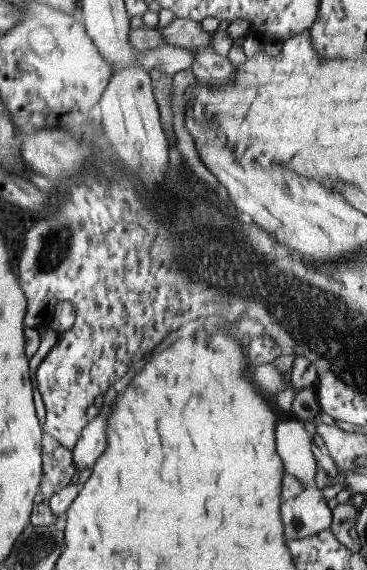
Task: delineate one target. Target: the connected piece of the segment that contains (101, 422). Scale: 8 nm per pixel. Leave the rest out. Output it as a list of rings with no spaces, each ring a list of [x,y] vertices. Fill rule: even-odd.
[[[110,406],[100,407],[99,414],[81,431],[75,448],[72,450],[72,459],[76,470],[92,468],[95,461],[103,454],[107,446],[107,419]]]

